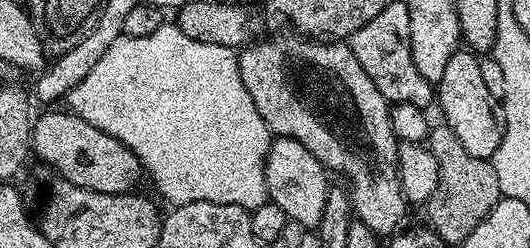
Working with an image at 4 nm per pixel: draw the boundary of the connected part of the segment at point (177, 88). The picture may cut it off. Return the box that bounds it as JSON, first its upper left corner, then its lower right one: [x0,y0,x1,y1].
[67,25,271,209]

